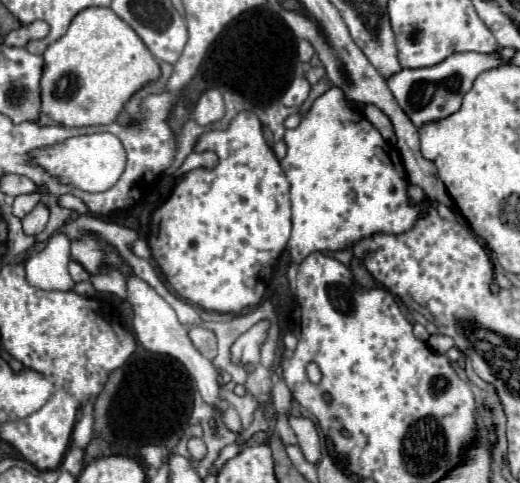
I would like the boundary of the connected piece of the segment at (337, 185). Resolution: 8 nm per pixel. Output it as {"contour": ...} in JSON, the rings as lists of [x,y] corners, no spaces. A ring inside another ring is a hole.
{"contour":[[[330,88],[324,96],[320,96],[302,118],[300,126],[286,130],[284,142],[288,146],[288,154],[280,164],[290,182],[292,200],[292,236],[286,248],[294,264],[300,264],[312,252],[352,248],[352,242],[358,242],[360,238],[372,236],[376,232],[402,234],[414,226],[416,218],[424,216],[426,204],[408,204],[408,180],[396,146],[384,142],[380,132],[350,108],[342,90]]]}

